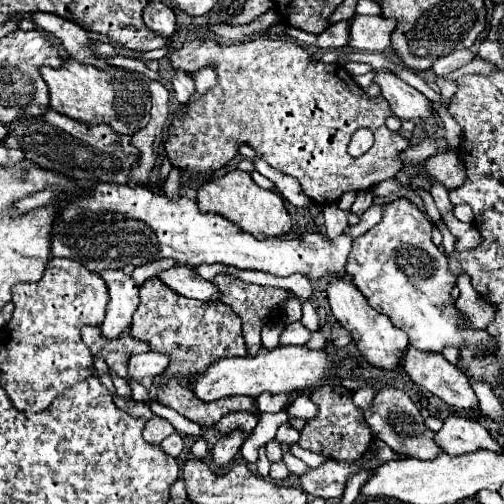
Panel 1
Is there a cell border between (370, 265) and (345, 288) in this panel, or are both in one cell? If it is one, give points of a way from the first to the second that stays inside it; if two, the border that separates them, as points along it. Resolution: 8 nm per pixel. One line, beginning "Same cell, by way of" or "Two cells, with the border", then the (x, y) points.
Two cells, with the border (346, 274), (353, 277), (357, 289), (363, 293), (369, 305), (375, 311), (386, 315), (391, 320), (391, 323), (407, 333), (409, 338)

